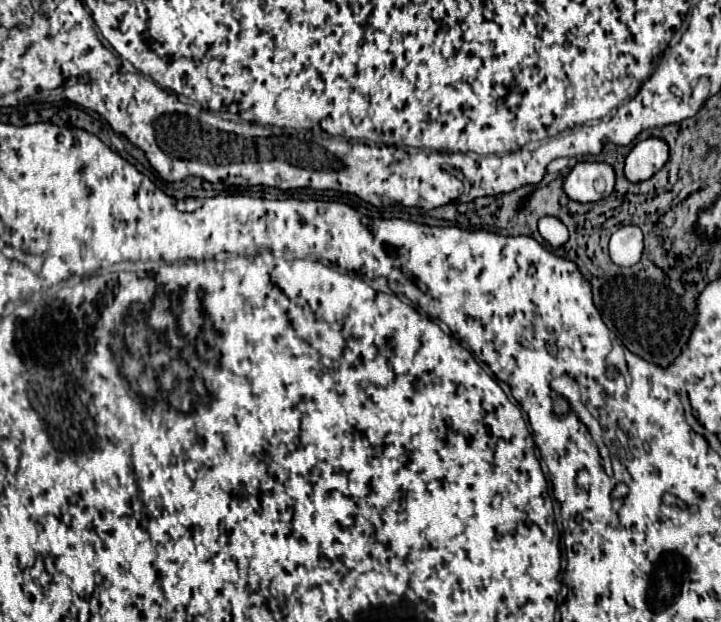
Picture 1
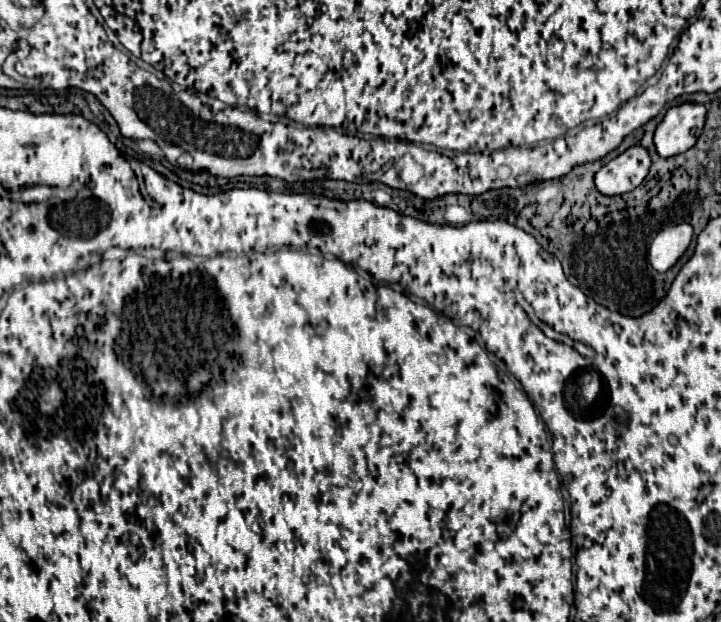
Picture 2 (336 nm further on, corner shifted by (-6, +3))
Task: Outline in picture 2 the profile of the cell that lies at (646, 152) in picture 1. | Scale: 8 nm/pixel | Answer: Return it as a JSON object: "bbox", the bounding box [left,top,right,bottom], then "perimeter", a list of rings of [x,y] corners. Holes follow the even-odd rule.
{"bbox":[655,102,705,158],"perimeter":[[[685,102],[667,110],[655,130],[655,148],[661,158],[671,158],[687,152],[699,138],[705,124],[705,106]]]}

